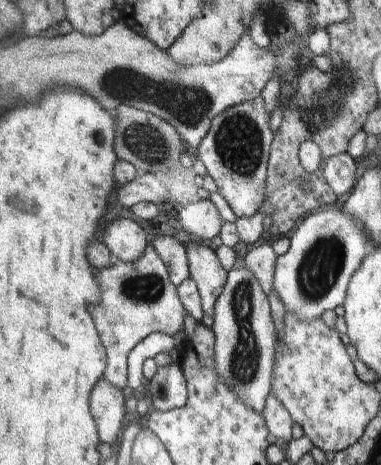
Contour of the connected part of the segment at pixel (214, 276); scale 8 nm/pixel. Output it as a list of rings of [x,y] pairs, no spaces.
[[[189,242],[185,249],[190,278],[196,282],[203,314],[213,318],[214,304],[226,284],[227,271],[212,248]]]

